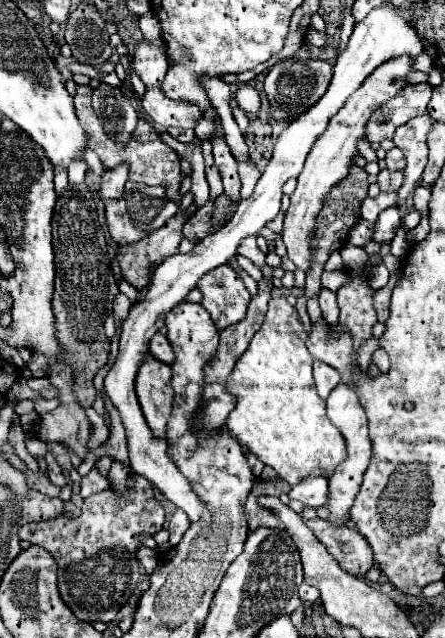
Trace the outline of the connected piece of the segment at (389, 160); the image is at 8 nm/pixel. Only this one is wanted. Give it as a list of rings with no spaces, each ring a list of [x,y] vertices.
[[[394,147],[394,149],[390,149],[388,153],[386,153],[386,167],[390,169],[390,171],[402,171],[404,167],[406,167],[406,159],[404,159],[404,153],[398,149],[398,147]]]

